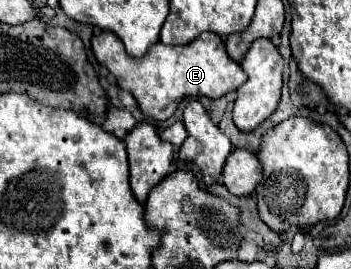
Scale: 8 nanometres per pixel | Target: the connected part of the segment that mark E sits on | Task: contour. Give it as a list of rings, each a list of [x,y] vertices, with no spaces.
[[[102,30],[102,32],[96,32],[92,36],[92,50],[96,54],[96,60],[106,66],[114,76],[116,76],[116,82],[122,90],[128,90],[142,114],[146,114],[146,117],[152,118],[157,121],[164,121],[170,118],[177,109],[178,103],[186,98],[186,96],[208,96],[208,98],[220,98],[232,90],[236,90],[238,86],[242,86],[246,82],[246,74],[242,70],[242,66],[238,62],[234,62],[228,54],[226,54],[226,46],[224,46],[224,40],[214,34],[214,32],[202,32],[196,40],[192,40],[190,44],[186,46],[168,46],[168,44],[162,44],[162,42],[156,42],[152,44],[152,48],[142,56],[142,58],[132,58],[126,54],[124,50],[124,44],[120,42],[120,38],[114,34],[114,32],[108,32],[108,30]]]

